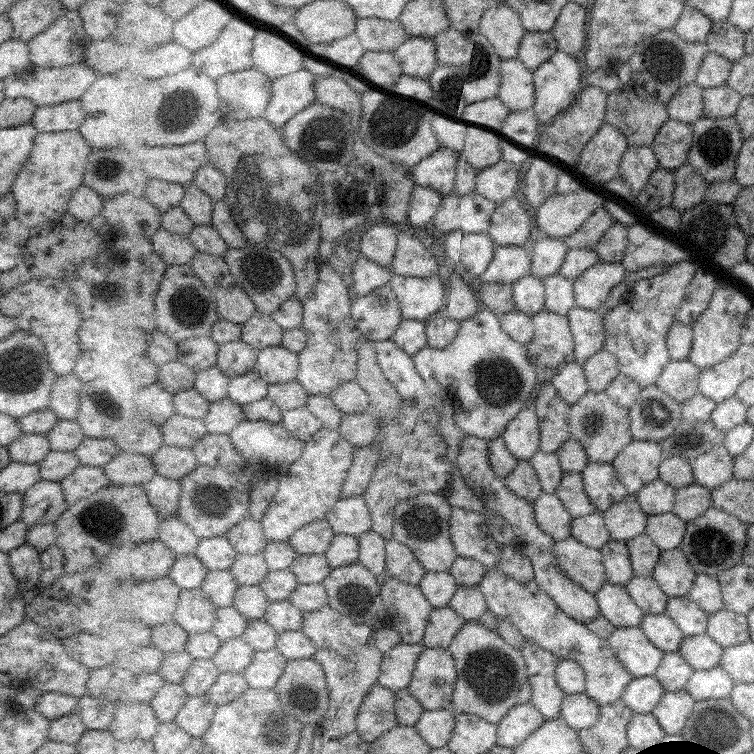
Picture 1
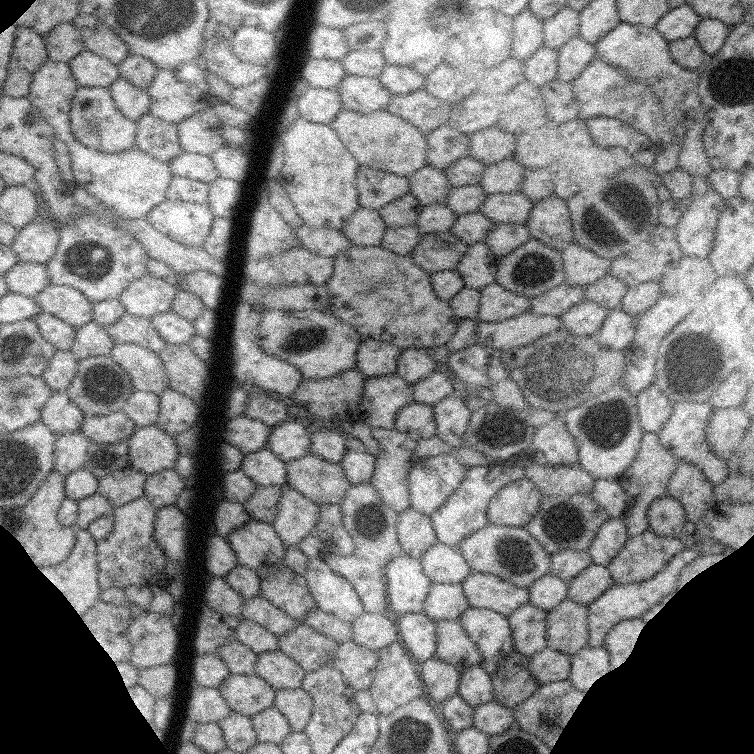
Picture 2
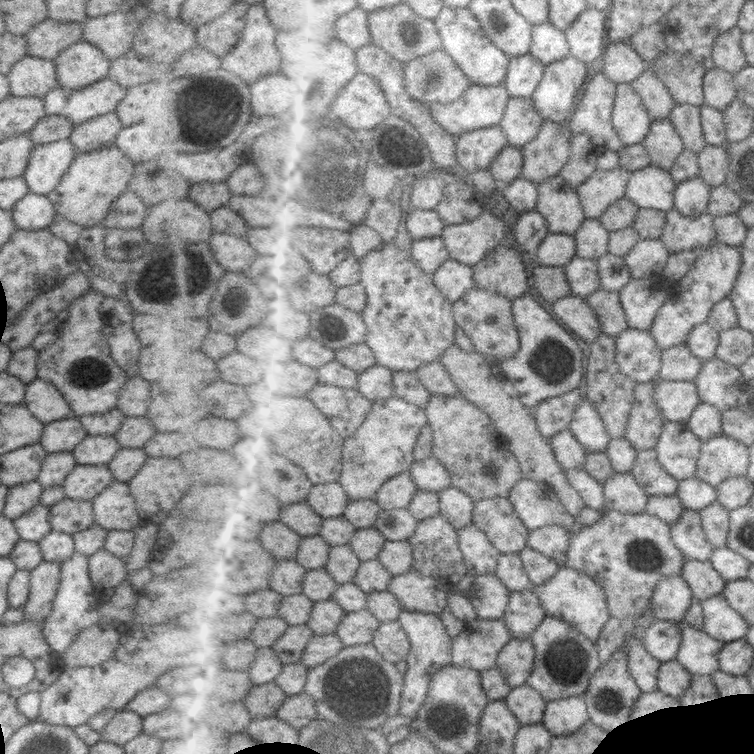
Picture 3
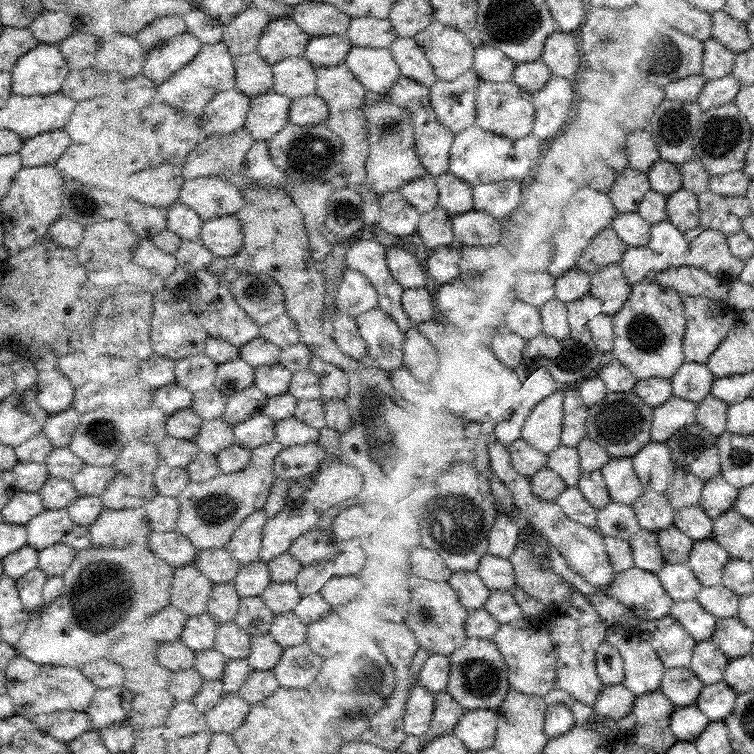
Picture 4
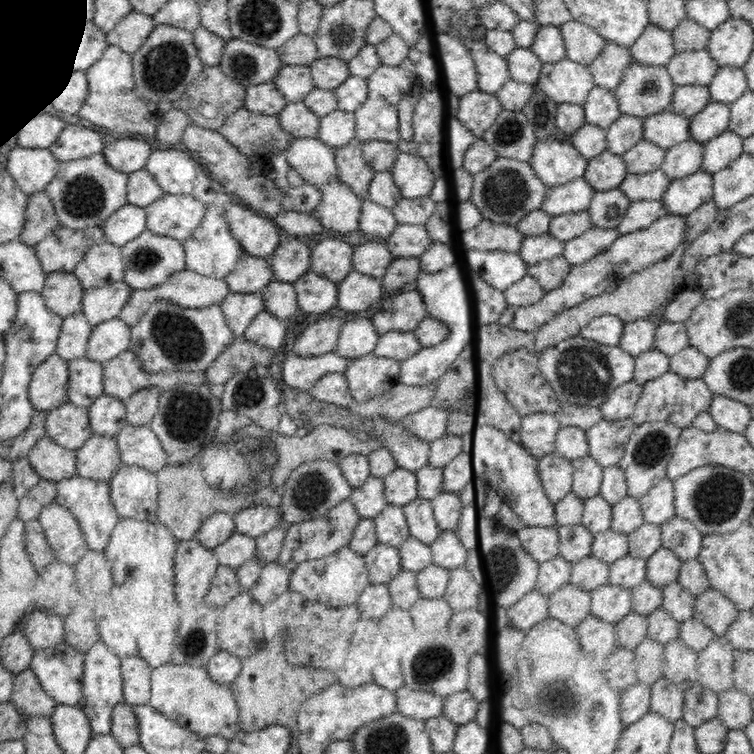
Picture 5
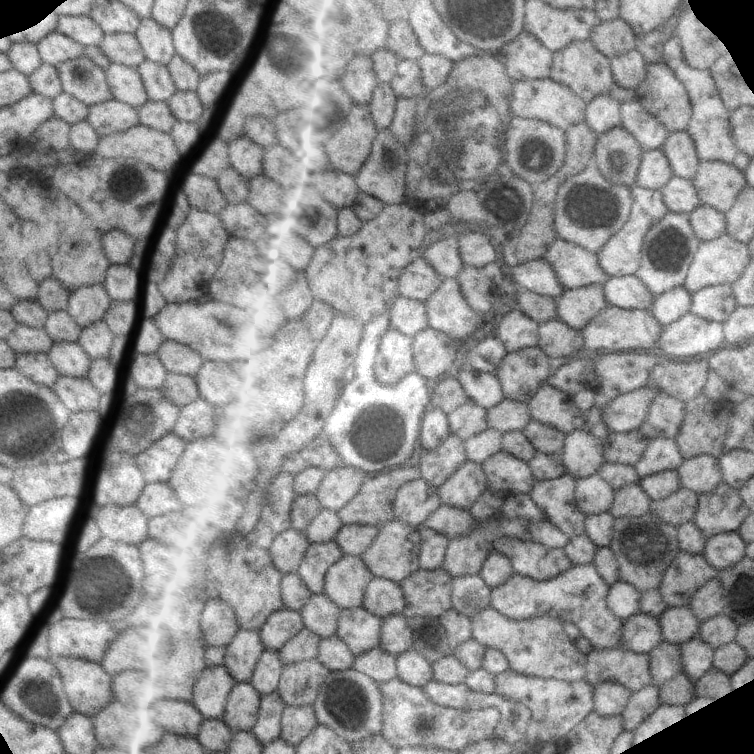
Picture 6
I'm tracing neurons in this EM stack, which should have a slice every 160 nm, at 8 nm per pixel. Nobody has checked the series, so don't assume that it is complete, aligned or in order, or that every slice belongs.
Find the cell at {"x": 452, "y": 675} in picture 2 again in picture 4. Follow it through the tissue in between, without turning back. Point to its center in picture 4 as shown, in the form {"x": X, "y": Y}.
{"x": 561, "y": 52}

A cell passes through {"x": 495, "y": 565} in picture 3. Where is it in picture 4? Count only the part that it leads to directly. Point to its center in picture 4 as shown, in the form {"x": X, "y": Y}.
{"x": 428, "y": 564}

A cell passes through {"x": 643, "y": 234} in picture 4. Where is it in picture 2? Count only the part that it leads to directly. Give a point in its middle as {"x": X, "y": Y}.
{"x": 256, "y": 545}

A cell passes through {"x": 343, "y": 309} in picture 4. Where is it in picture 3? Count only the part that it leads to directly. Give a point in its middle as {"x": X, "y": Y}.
{"x": 422, "y": 224}

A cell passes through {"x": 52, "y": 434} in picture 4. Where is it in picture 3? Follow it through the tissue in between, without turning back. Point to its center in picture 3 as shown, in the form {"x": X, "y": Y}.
{"x": 134, "y": 397}

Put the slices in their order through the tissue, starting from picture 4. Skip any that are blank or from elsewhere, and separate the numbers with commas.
4, 5, 1, 6, 3, 2

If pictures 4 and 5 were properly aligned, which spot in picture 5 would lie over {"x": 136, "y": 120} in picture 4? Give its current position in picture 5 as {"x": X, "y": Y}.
{"x": 121, "y": 581}

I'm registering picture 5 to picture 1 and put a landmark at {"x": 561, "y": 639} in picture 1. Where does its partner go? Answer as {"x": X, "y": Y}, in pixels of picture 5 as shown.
{"x": 718, "y": 246}

